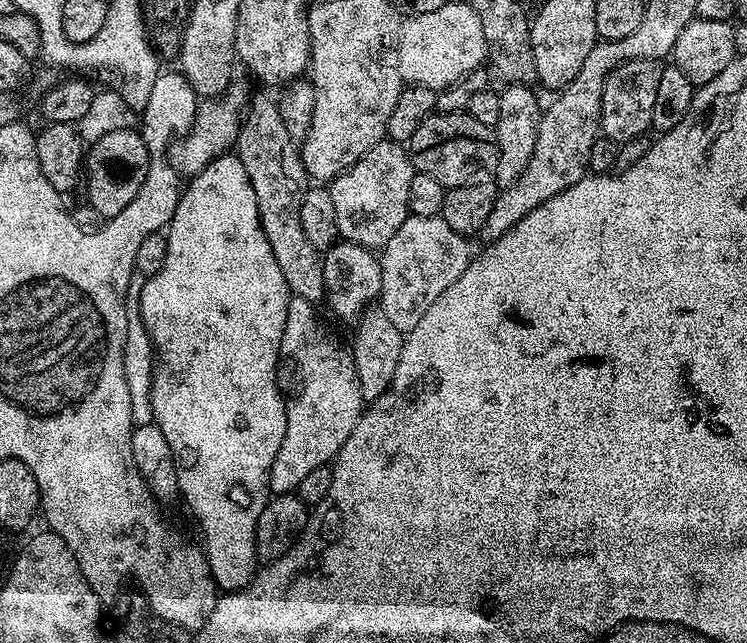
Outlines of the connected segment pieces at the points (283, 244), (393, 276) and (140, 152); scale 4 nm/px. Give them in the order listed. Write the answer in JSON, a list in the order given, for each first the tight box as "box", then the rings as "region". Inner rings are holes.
[{"box":[235,96,326,305],"region":[[[268,96],[251,97],[240,126],[240,137],[236,139],[235,151],[240,157],[242,166],[246,166],[246,174],[250,174],[250,186],[254,186],[254,198],[258,198],[258,218],[262,222],[262,230],[266,240],[270,242],[270,250],[274,250],[274,259],[282,269],[286,278],[286,286],[292,296],[306,298],[306,302],[319,305],[325,299],[326,278],[323,277],[324,261],[321,249],[310,246],[306,234],[302,230],[302,198],[310,187],[310,177],[300,160],[300,149],[297,141],[286,134],[286,122],[282,122],[280,105]]]},{"box":[378,214,470,334],"region":[[[409,214],[402,222],[402,226],[398,226],[398,230],[394,230],[394,238],[385,242],[378,256],[381,266],[381,290],[378,306],[386,314],[386,318],[390,318],[390,322],[394,326],[398,326],[400,332],[406,334],[410,330],[414,330],[414,326],[418,326],[418,318],[422,318],[422,314],[426,314],[426,310],[430,310],[430,306],[434,306],[434,302],[447,288],[454,286],[454,282],[458,282],[458,278],[466,270],[470,259],[468,244],[469,241],[465,237],[459,236],[454,230],[450,230],[450,226],[446,226],[446,222],[439,215],[422,218]]]},{"box":[82,127,150,218],"region":[[[135,127],[126,130],[113,130],[111,134],[106,134],[98,138],[87,149],[86,159],[82,169],[83,179],[88,180],[87,203],[98,210],[106,218],[111,218],[122,214],[130,202],[142,190],[142,182],[146,182],[146,170],[150,163],[150,153],[143,136]]]}]

